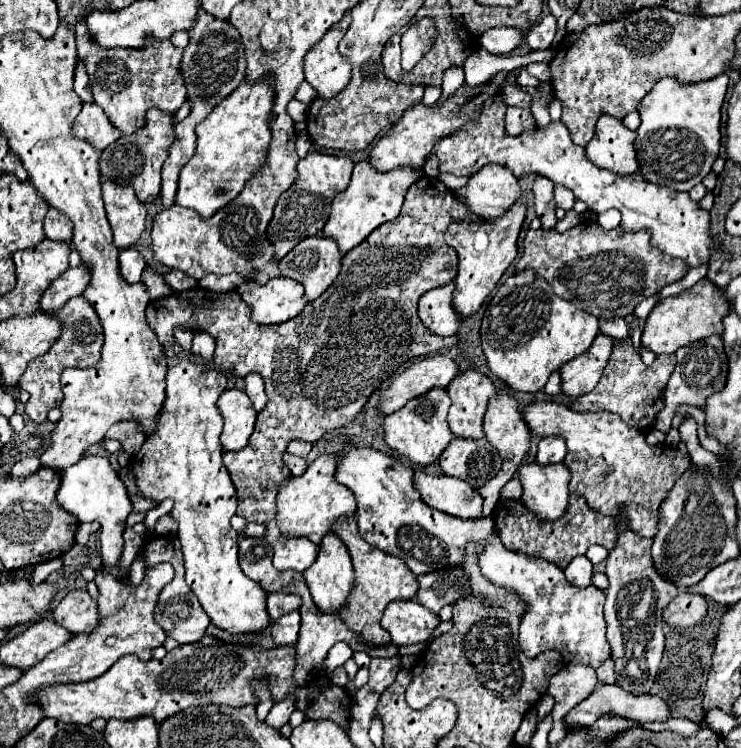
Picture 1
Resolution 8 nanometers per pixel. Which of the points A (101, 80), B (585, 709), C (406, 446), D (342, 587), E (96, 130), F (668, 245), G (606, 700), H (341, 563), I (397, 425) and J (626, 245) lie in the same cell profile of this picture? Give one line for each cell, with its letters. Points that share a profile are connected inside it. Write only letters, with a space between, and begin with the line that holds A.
A
B G
C I
D H
E
F
J

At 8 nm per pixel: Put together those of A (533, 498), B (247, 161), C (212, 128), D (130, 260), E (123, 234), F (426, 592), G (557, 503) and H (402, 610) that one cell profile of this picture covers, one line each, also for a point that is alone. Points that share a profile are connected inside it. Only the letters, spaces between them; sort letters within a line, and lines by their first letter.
A G
B C
D
E
F
H

